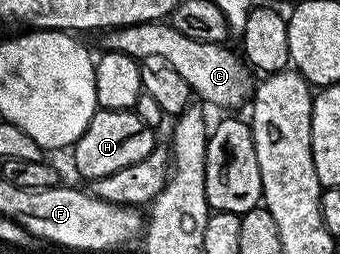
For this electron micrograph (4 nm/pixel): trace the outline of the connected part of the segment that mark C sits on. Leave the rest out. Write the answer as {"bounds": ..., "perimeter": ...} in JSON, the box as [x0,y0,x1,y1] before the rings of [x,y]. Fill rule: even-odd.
{"bounds":[102,21,256,111],"perimeter":[[[149,21],[139,25],[126,25],[122,29],[111,29],[103,32],[102,49],[112,53],[123,53],[135,59],[159,57],[178,72],[184,83],[195,94],[198,93],[210,105],[219,105],[222,111],[238,111],[251,100],[256,88],[256,77],[251,66],[237,52],[226,49],[225,44],[200,43],[200,39],[188,39],[180,35],[168,23]],[[254,76],[254,77],[253,77]],[[246,101],[246,102],[245,102]]]}

